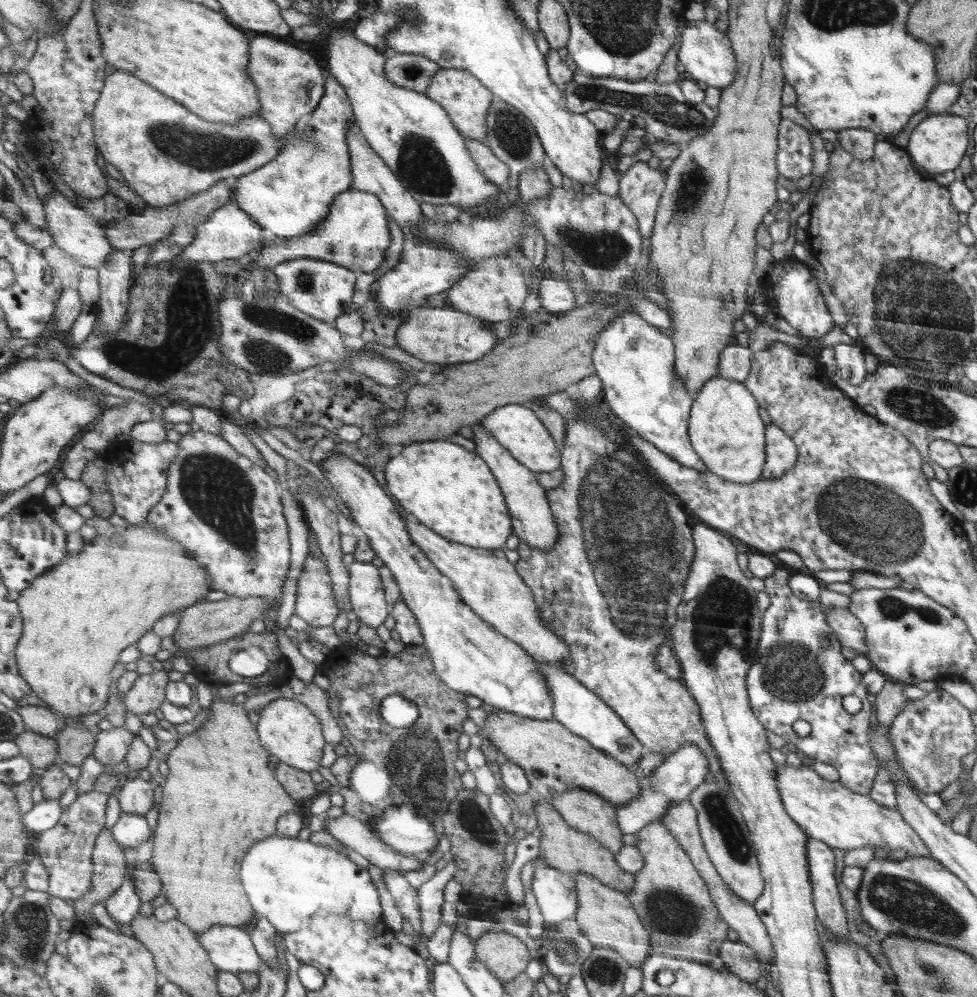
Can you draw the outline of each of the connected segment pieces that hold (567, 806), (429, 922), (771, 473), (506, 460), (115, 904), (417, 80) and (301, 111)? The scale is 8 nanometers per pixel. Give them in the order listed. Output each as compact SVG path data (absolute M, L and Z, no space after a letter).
M575 788L550 800L566 824L594 837L615 855L624 846L623 832L617 821L617 809L597 793Z
M450 859L446 866L417 888L419 892L419 914L421 926L426 938L430 938L434 931L440 926L442 906L445 904L443 898L447 882L453 879L457 862Z
M766 426L768 462L765 464L764 478L777 479L789 471L798 460L797 446L793 439L778 426Z
M473 426L475 451L482 460L489 464L490 470L494 470L494 476L498 476L498 484L505 495L506 504L509 504L509 512L513 517L514 534L520 543L524 542L536 550L547 552L551 550L559 539L559 528L551 511L551 504L547 499L546 488L537 480L536 473L521 461L518 461L511 452L498 442L482 426Z
M134 865L131 867L130 873L127 876L128 880L123 884L123 887L106 900L110 916L112 916L114 920L117 920L119 924L131 925L132 921L140 916L140 908L142 908L143 898L140 896L137 884L133 879L132 869L134 869Z
M395 53L385 59L385 76L402 88L424 93L434 73L442 69L439 64L418 54Z
M254 34L250 40L250 76L258 84L257 95L262 96L261 115L271 124L273 133L285 137L289 130L316 110L324 98L324 78L318 62L304 50L268 38L268 34Z

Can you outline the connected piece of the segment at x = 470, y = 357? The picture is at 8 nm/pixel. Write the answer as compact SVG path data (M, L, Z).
M450 306L412 309L407 319L397 328L395 337L396 344L414 358L443 365L456 365L483 359L496 346L496 336L492 334L492 330L486 328L484 319L474 318L469 313L460 312Z

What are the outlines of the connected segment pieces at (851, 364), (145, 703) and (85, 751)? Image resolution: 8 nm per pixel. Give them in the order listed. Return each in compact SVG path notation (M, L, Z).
M837 344L835 350L835 361L838 370L836 374L850 384L860 384L867 375L864 366L864 355L860 346Z
M162 669L152 674L142 675L134 688L126 694L128 712L138 716L154 713L162 709L167 702L167 691L170 684L170 672Z
M76 724L62 727L56 738L59 740L62 760L80 767L95 754L98 744L96 729Z

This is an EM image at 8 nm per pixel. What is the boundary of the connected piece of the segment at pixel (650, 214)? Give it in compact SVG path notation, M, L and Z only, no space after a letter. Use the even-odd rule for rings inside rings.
M636 162L620 176L620 192L617 194L630 212L634 213L642 235L652 232L658 200L661 200L664 178L658 170L650 168L647 162Z

